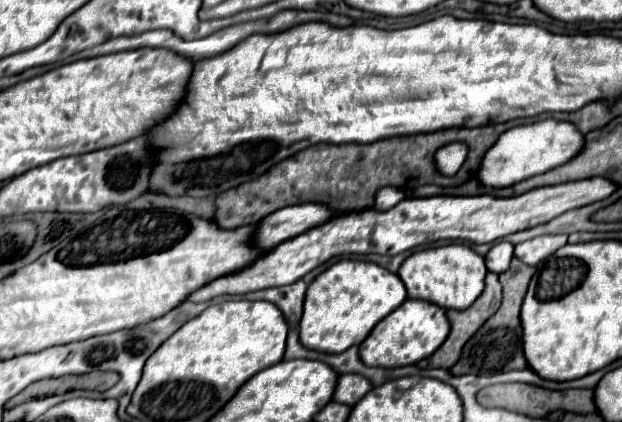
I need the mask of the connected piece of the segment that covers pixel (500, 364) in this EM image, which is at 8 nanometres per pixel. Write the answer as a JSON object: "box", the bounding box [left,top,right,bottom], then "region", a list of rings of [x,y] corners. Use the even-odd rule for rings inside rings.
{"box":[451,258,535,374],"region":[[[513,258],[511,268],[499,276],[501,284],[503,284],[501,308],[465,344],[459,362],[451,368],[453,374],[495,374],[495,372],[505,372],[505,370],[527,368],[527,362],[525,362],[525,356],[521,350],[519,310],[521,310],[521,302],[525,298],[525,292],[527,292],[527,286],[529,286],[529,280],[533,274],[535,274],[533,266],[527,266],[521,260]]]}

